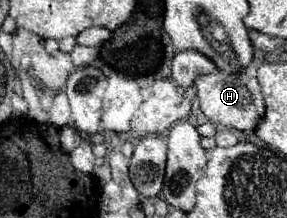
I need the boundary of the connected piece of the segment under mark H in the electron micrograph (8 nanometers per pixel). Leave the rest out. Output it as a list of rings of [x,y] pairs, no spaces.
[[[214,72],[214,74],[200,74],[194,80],[194,88],[198,94],[198,102],[200,108],[204,112],[204,116],[210,122],[222,124],[226,128],[236,128],[236,130],[252,130],[256,120],[262,116],[264,112],[264,100],[262,100],[262,92],[260,92],[260,84],[256,78],[248,76],[246,72]]]

